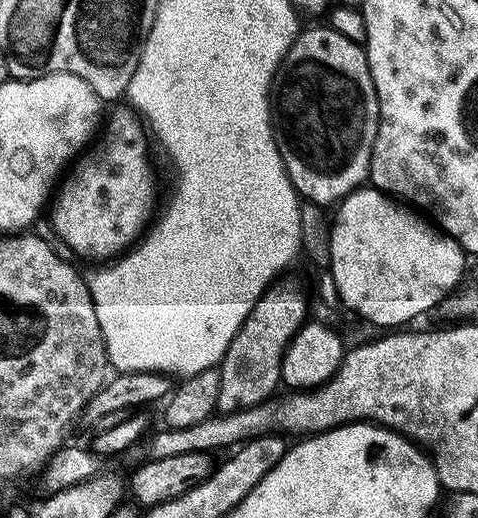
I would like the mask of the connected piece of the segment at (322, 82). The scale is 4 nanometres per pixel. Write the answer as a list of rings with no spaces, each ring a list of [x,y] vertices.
[[[315,27],[312,31],[304,30],[295,44],[291,46],[291,52],[285,57],[285,61],[279,66],[279,73],[275,77],[273,84],[273,94],[271,97],[271,113],[273,116],[273,126],[275,129],[275,144],[279,147],[279,152],[283,158],[283,164],[287,166],[287,176],[291,178],[291,184],[295,187],[295,192],[299,194],[300,200],[316,203],[319,207],[327,207],[330,203],[339,205],[347,196],[354,194],[359,188],[371,178],[371,162],[373,153],[377,145],[377,133],[379,132],[379,98],[377,89],[373,81],[371,66],[367,60],[366,50],[359,47],[347,35],[342,35],[339,31],[334,31],[331,27]]]

